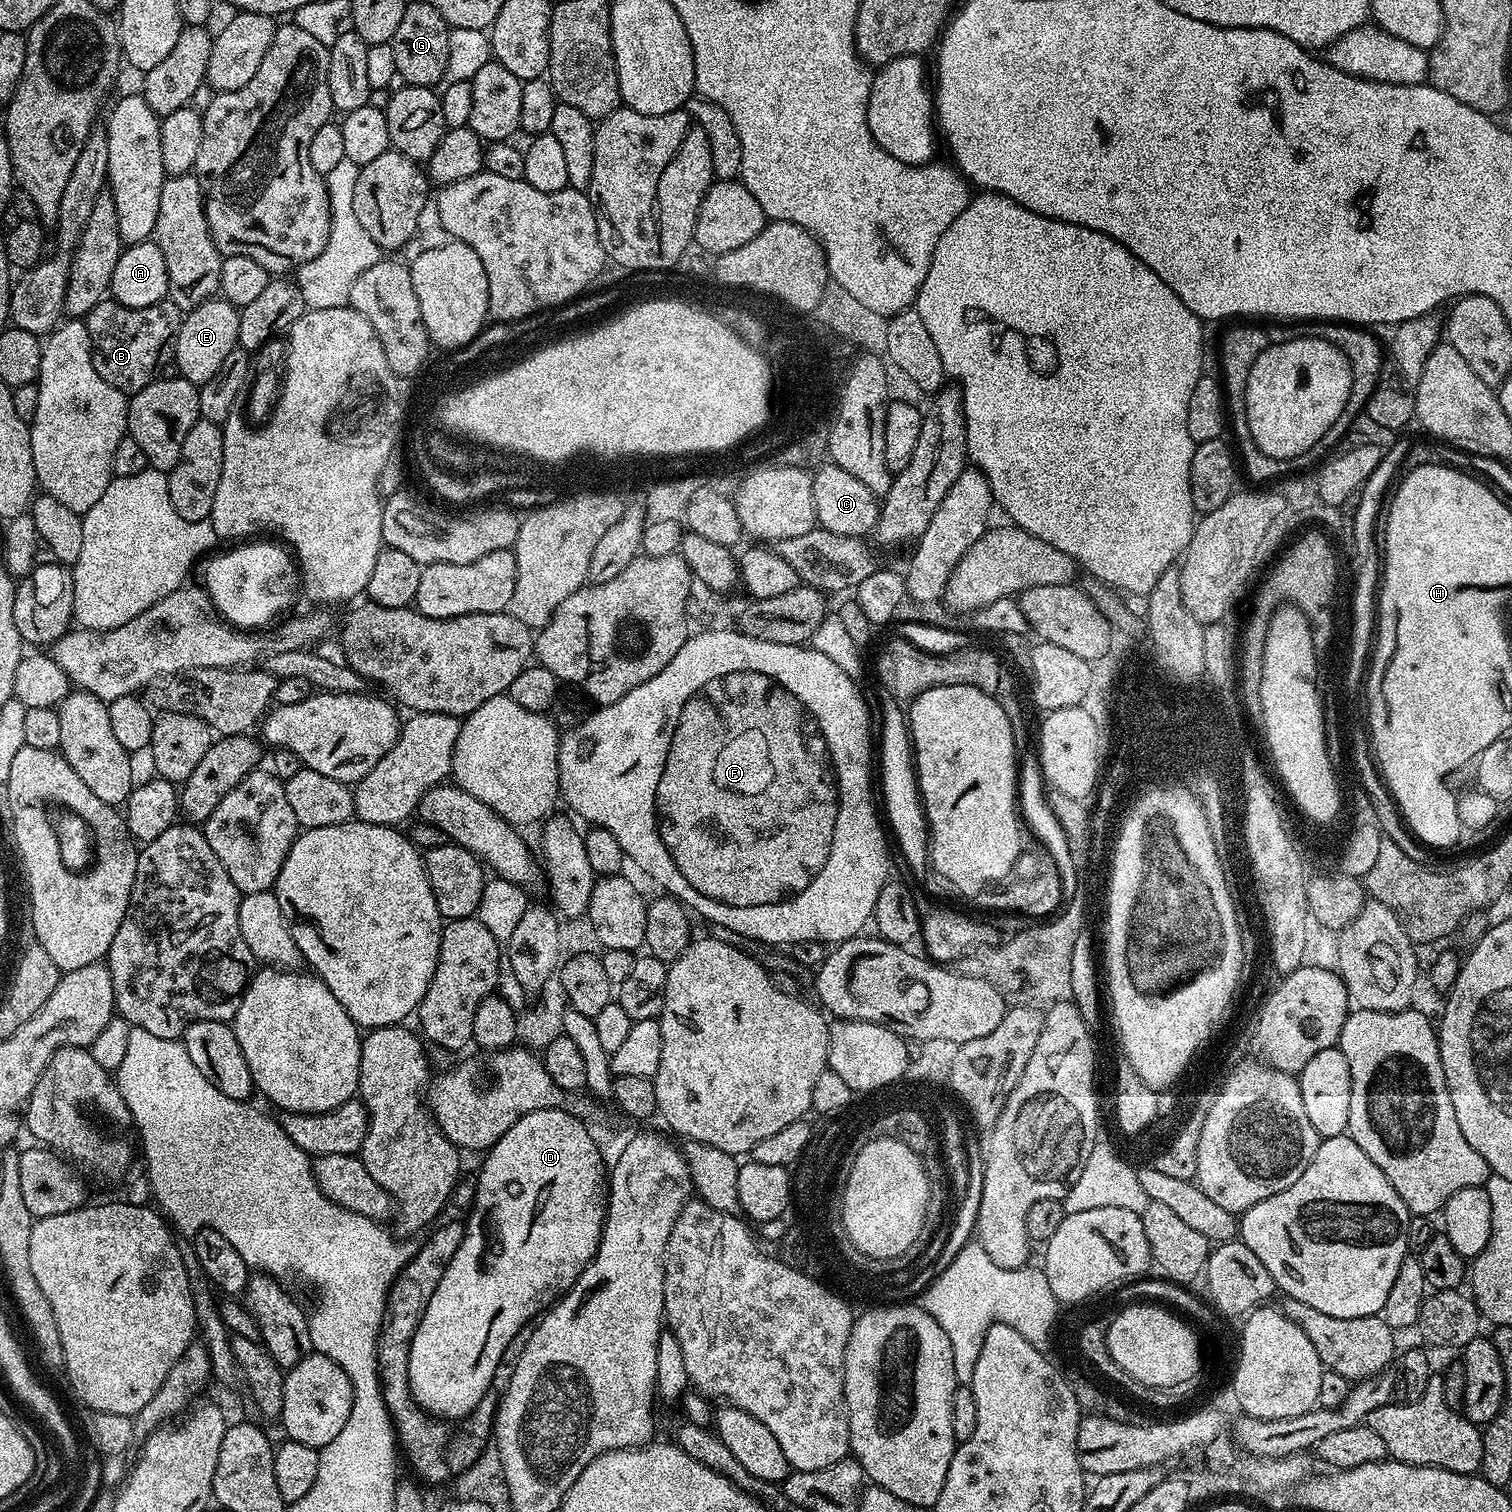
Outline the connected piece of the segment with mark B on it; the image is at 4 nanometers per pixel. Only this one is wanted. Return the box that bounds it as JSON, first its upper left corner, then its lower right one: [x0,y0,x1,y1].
[86,298,185,394]

